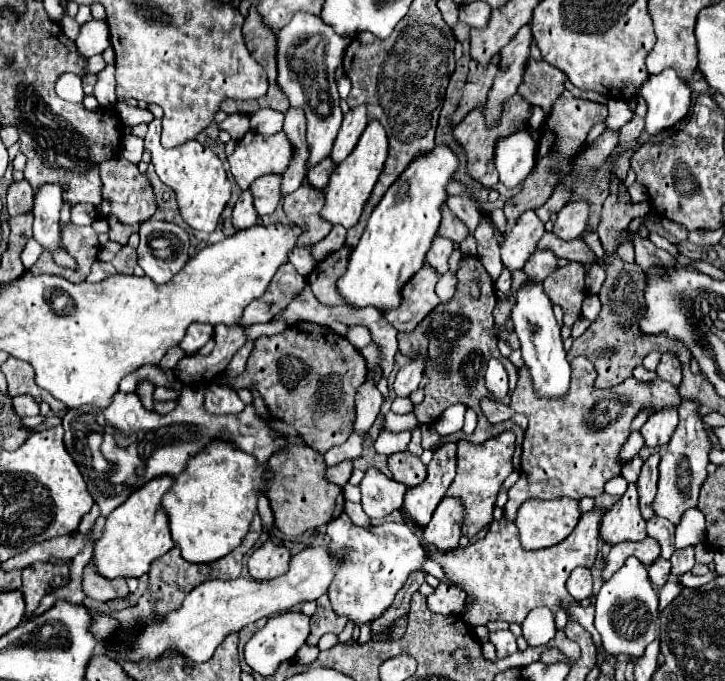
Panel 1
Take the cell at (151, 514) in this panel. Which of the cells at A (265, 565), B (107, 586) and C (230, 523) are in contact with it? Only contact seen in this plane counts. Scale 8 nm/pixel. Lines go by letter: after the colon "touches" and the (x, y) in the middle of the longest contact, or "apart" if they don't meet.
A: apart
B: touches (104, 576)
C: touches (167, 514)

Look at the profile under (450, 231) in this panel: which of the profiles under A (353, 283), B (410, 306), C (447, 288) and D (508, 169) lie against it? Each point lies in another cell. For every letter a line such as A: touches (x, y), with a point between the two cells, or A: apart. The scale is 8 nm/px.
A: touches (440, 217)
B: apart
C: apart
D: apart

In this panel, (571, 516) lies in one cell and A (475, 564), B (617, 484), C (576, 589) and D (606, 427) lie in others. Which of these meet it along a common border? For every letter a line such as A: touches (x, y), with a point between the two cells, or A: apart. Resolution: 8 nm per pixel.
A: touches (546, 547)
B: apart
C: apart
D: touches (544, 499)

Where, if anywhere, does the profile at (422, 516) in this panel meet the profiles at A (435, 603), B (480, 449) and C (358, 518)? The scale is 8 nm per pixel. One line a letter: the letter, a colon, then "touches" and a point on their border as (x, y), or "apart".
A: apart
B: touches (455, 468)
C: apart

